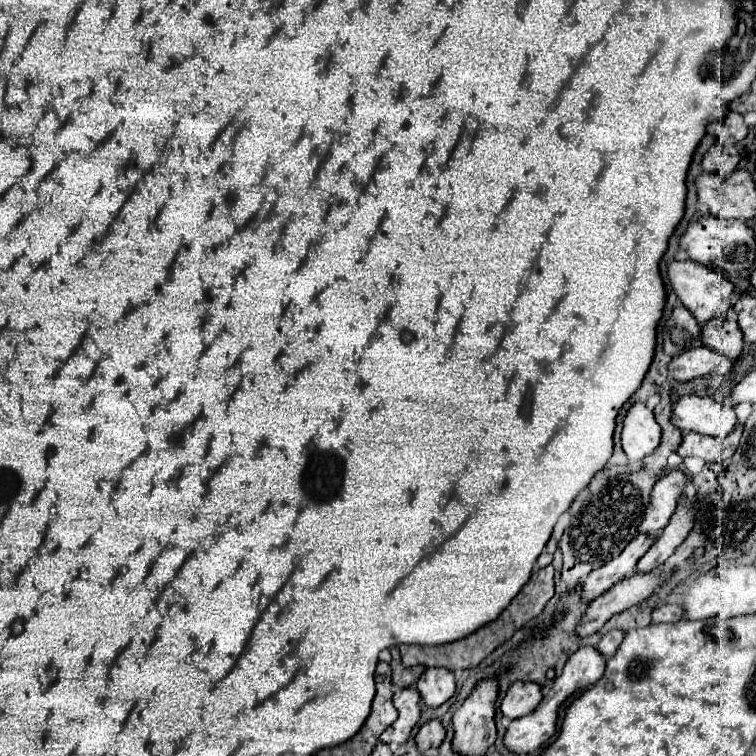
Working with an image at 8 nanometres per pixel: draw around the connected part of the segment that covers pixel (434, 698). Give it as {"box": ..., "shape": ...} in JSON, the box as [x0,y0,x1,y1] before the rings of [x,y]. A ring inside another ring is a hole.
{"box":[416,668,456,708],"shape":[[[428,668],[420,676],[416,690],[420,692],[420,698],[426,706],[438,708],[456,692],[454,674],[446,668]]]}

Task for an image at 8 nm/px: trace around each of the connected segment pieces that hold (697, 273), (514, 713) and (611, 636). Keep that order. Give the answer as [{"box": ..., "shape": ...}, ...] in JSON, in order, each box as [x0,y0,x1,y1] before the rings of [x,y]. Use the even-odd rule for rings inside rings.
[{"box":[668,260,734,326],"shape":[[[692,260],[672,262],[668,266],[668,278],[672,282],[674,292],[682,300],[682,304],[696,316],[700,326],[717,316],[725,319],[726,316],[723,316],[723,312],[728,311],[732,306],[730,296],[734,289],[734,285],[728,279],[724,277],[720,279],[720,276],[714,270],[710,270],[710,268],[706,268],[706,266],[698,264],[698,262],[692,262]]]},{"box":[500,682,542,720],"shape":[[[514,682],[504,700],[500,710],[504,712],[506,718],[514,720],[514,718],[522,718],[526,714],[530,714],[542,700],[542,686],[536,682]]]},{"box":[596,630,624,658],"shape":[[[612,630],[612,632],[608,632],[608,634],[600,640],[600,644],[598,644],[596,648],[600,650],[602,656],[610,658],[610,656],[616,654],[616,650],[618,650],[618,646],[620,646],[622,640],[624,640],[624,632],[620,632],[620,630]]]}]

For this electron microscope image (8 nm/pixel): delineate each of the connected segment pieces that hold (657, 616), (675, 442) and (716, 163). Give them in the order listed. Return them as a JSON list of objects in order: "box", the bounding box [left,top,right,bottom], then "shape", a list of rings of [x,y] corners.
[{"box":[652,604,684,624],"shape":[[[666,604],[666,606],[658,608],[658,610],[654,610],[652,618],[654,618],[656,622],[674,624],[674,622],[680,622],[680,620],[684,618],[684,610],[682,610],[680,606],[676,606],[676,604]]]},{"box":[560,392,682,590],"shape":[[[660,392],[660,404],[654,408],[656,422],[662,426],[662,442],[650,454],[648,458],[642,460],[642,470],[634,474],[616,474],[610,470],[602,470],[594,476],[590,482],[588,490],[582,494],[584,502],[580,506],[580,512],[572,518],[570,526],[564,530],[562,540],[560,540],[560,550],[564,554],[564,568],[562,568],[562,580],[568,584],[572,590],[582,576],[590,574],[592,570],[604,566],[608,560],[618,556],[626,544],[638,534],[636,526],[642,520],[642,510],[646,508],[646,502],[650,498],[650,490],[660,474],[664,474],[666,468],[666,458],[676,452],[676,448],[682,442],[682,434],[676,426],[670,422],[672,414],[672,400],[670,392]]]},{"box":[702,144,740,178],"shape":[[[714,144],[710,148],[710,152],[704,156],[702,168],[704,168],[704,172],[720,174],[720,176],[728,178],[736,170],[738,162],[740,162],[740,154],[738,154],[738,150],[734,146]]]}]

